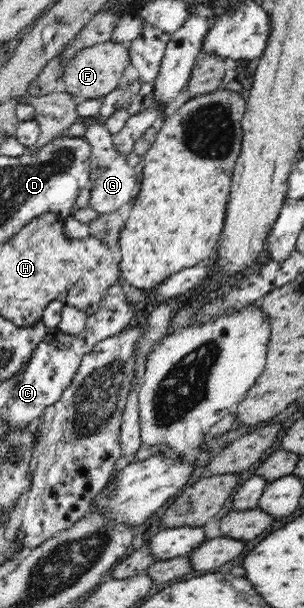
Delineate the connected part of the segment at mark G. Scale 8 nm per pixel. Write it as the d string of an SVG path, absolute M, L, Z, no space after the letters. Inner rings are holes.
M89 124L86 129L85 139L91 144L89 157L89 180L91 180L89 208L100 215L107 215L118 210L135 199L139 175L135 168L127 162L127 158L119 153L113 143L112 135L105 124Z

